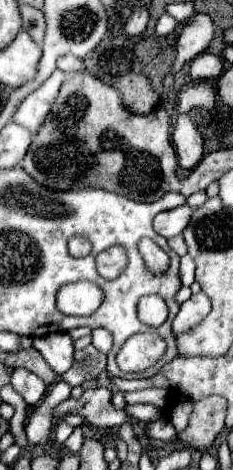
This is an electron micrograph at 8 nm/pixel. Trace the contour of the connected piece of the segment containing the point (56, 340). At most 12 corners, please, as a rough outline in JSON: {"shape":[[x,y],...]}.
{"shape":[[69,333],[36,337],[38,348],[57,375],[73,363]]}

